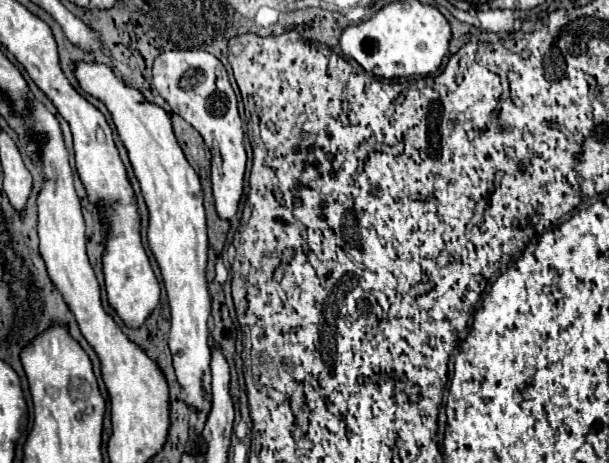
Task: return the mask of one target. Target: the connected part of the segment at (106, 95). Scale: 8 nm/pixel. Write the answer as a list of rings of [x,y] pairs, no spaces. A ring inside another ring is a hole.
[[[76,62],[74,76],[84,92],[104,102],[112,114],[114,126],[122,144],[128,150],[132,170],[140,182],[142,196],[148,206],[148,244],[160,266],[168,302],[172,308],[170,328],[170,352],[174,358],[174,370],[180,386],[188,394],[190,408],[200,410],[192,426],[192,440],[198,442],[200,428],[204,426],[206,412],[210,410],[210,294],[206,282],[206,218],[202,206],[200,180],[188,160],[182,154],[180,144],[172,132],[168,112],[148,102],[140,90],[126,84],[106,64]]]

